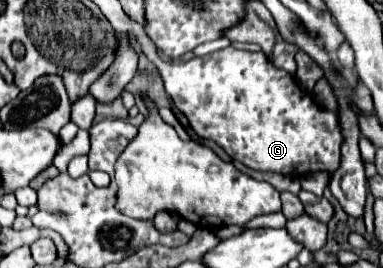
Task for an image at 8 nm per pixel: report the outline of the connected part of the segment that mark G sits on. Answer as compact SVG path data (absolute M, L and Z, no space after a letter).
M228 46L202 58L192 58L180 64L160 62L166 92L172 96L174 106L188 118L192 130L206 140L216 142L224 152L252 170L278 172L284 176L302 176L308 172L334 172L340 162L342 134L334 112L320 110L312 96L298 86L290 74L270 66L270 60L262 52L248 52Z

